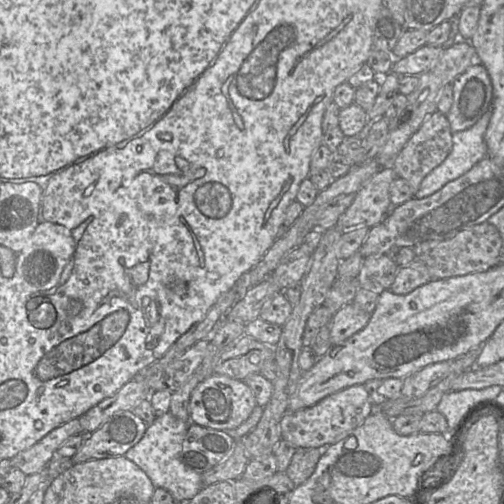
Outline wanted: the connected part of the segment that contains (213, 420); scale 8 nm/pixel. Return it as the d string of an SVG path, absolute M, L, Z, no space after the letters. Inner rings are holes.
M213 374L200 383L191 395L189 423L215 430L235 429L250 417L256 405L254 393L244 381Z

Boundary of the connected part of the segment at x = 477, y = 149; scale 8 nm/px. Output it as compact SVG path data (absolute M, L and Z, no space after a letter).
M491 102L488 110L472 127L453 133L453 146L450 154L423 179L415 198L425 198L436 193L489 155L484 135L492 113Z

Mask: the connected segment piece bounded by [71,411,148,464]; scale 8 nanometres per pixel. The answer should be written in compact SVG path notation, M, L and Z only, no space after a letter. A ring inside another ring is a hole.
M118 411L97 430L85 437L81 448L71 458L73 464L124 456L143 437L148 425L132 411Z

